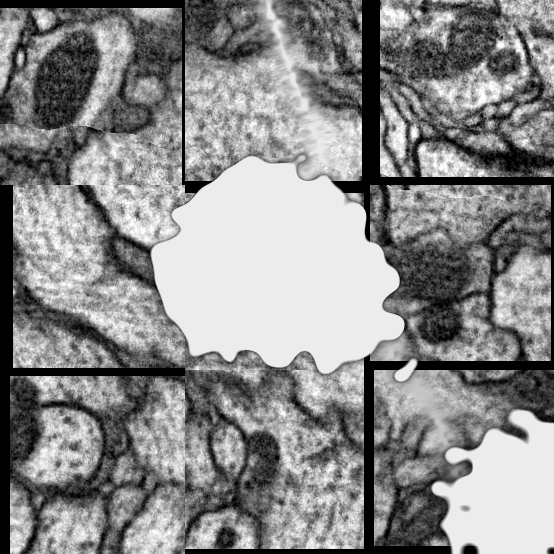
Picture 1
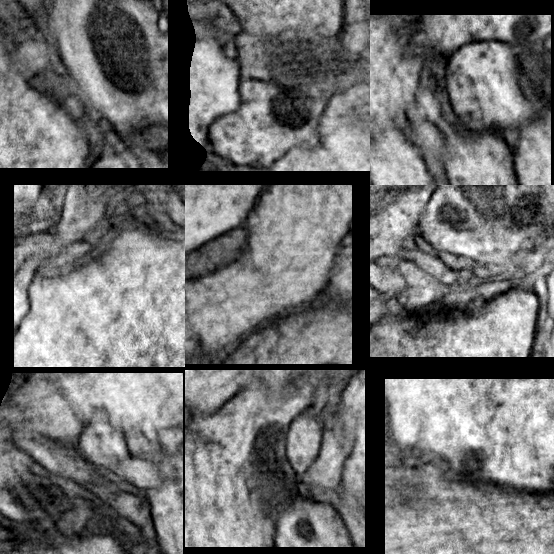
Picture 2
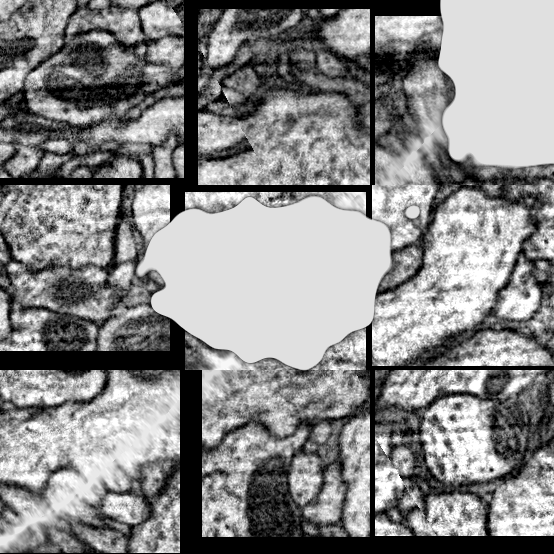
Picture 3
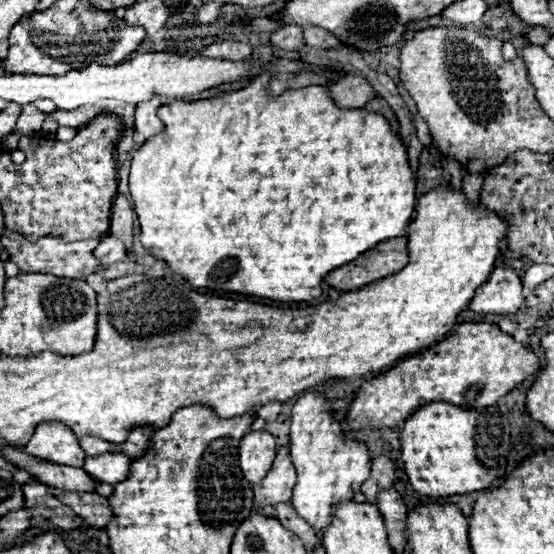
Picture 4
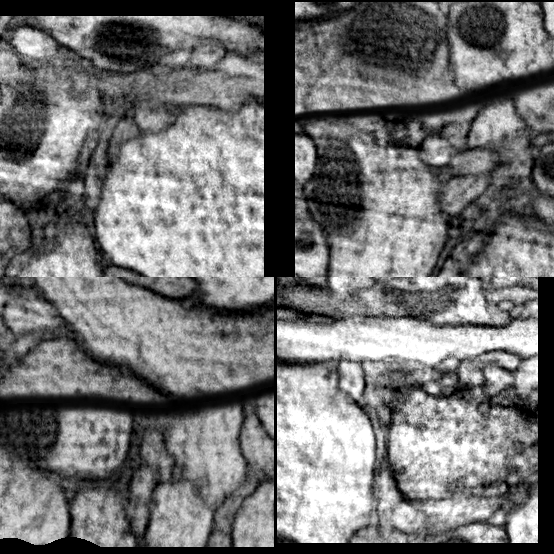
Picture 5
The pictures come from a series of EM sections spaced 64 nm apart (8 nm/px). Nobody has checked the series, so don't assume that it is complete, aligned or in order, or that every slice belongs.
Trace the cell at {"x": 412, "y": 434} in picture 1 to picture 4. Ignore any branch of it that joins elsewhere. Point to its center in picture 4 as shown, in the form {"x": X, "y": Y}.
{"x": 94, "y": 447}

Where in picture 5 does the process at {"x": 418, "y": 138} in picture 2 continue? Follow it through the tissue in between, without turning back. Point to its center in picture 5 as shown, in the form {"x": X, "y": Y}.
{"x": 136, "y": 499}

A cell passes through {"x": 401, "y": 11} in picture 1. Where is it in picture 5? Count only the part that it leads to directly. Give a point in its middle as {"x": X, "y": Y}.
{"x": 345, "y": 282}

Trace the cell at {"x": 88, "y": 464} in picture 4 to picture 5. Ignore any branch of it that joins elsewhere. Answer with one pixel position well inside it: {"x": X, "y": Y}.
{"x": 433, "y": 152}

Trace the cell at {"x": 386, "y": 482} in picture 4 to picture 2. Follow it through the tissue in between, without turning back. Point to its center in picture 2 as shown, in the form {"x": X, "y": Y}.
{"x": 427, "y": 109}

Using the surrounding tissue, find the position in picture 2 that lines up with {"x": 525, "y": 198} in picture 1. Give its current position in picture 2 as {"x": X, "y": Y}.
{"x": 414, "y": 350}

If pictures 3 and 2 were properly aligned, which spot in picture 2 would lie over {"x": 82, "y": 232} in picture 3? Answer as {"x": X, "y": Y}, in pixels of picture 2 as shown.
{"x": 308, "y": 4}

